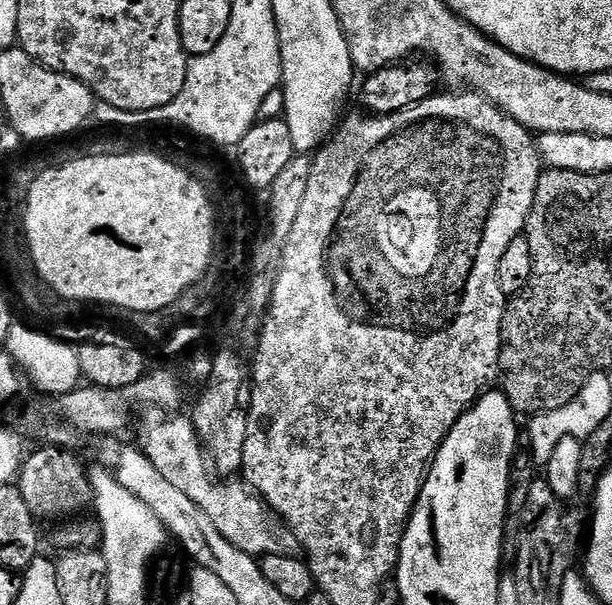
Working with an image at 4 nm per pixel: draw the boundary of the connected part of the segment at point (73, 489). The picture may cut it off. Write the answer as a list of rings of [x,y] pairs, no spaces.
[[[45,445],[42,448],[42,451],[37,451],[34,455],[32,452],[26,458],[19,472],[19,486],[33,515],[41,521],[44,519],[69,521],[88,512],[85,510],[88,507],[90,510],[94,502],[93,480],[91,471],[81,464],[76,450],[52,445]]]

